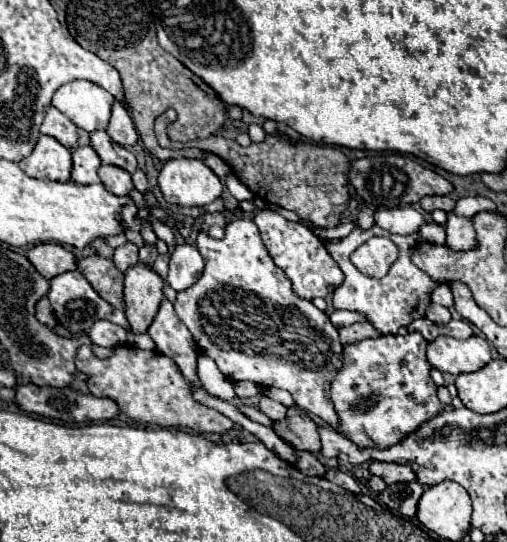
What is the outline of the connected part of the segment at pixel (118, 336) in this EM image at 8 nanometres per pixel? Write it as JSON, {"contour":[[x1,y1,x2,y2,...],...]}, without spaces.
{"contour":[[97,320,93,326,91,326,91,332,89,332,89,338,99,344,99,346,121,346,127,342,127,332,125,328,109,322,109,320]]}

